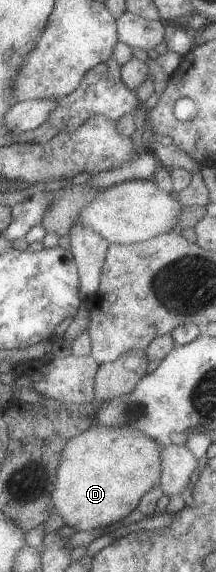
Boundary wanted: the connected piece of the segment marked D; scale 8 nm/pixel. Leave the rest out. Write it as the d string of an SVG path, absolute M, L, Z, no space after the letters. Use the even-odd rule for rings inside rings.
M98 424L84 435L75 437L62 452L53 493L54 509L68 526L79 532L113 526L139 509L147 493L162 484L163 465L162 443L132 426L115 428Z

